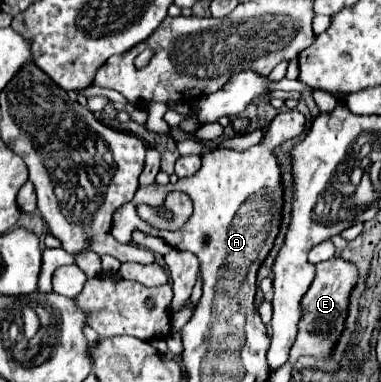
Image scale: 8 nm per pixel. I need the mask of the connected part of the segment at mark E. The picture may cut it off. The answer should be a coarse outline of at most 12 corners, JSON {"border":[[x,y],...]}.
{"border":[[315,265],[291,357],[329,359],[357,267]]}

